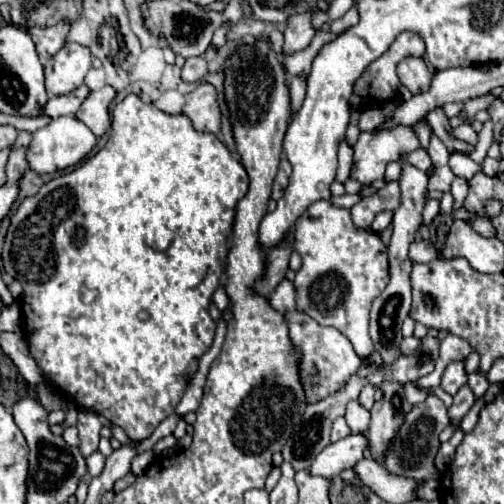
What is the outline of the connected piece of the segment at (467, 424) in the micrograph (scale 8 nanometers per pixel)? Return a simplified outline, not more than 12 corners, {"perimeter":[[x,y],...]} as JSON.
{"perimeter":[[478,400],[472,410],[464,416],[460,424],[462,432],[468,434],[476,422],[478,412],[484,406],[482,400]]}

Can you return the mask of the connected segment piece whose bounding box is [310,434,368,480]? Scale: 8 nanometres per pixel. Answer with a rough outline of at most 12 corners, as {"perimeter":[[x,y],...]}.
{"perimeter":[[366,434],[328,444],[310,474],[334,478],[352,468],[368,448]]}

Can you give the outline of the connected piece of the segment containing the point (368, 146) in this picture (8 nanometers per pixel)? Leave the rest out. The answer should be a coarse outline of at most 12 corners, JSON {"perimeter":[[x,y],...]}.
{"perimeter":[[412,126],[360,132],[352,178],[370,186],[420,148]]}

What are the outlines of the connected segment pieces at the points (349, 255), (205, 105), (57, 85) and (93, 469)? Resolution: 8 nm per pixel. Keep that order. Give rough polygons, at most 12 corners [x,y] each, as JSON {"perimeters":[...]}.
{"perimeters":[[[350,210],[296,222],[296,306],[374,352],[370,306],[388,252]],[[204,82],[182,110],[198,132],[220,132],[218,92]],[[68,42],[44,64],[46,90],[70,94],[92,66],[88,48]],[[96,450],[86,458],[88,474],[102,472],[106,458]]]}

